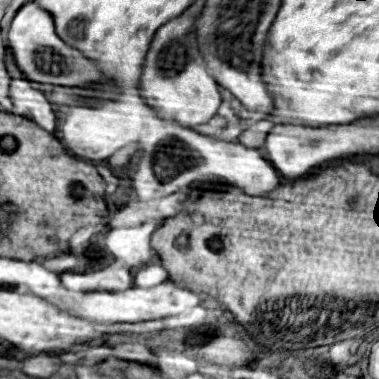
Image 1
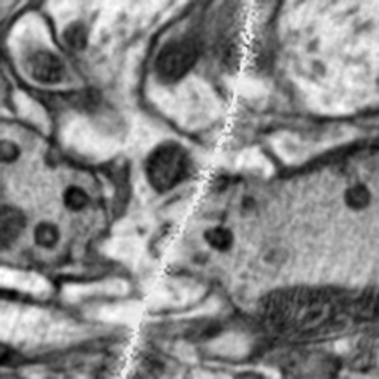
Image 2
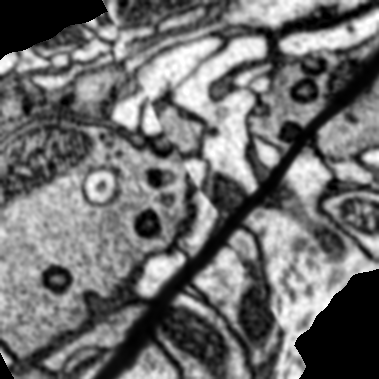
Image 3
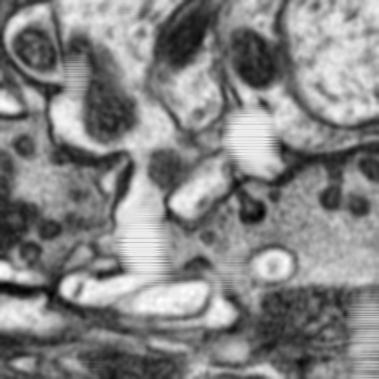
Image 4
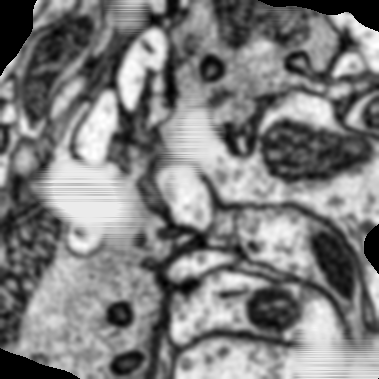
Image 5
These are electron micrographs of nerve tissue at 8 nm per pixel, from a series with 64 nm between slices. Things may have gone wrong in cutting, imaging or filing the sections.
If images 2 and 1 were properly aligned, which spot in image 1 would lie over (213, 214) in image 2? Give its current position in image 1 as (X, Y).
(213, 221)

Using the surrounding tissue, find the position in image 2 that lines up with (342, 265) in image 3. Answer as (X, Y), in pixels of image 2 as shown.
(78, 22)

